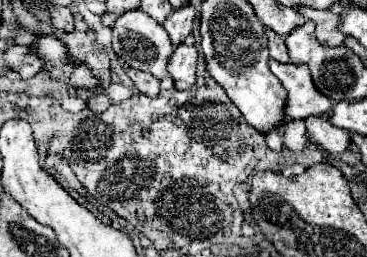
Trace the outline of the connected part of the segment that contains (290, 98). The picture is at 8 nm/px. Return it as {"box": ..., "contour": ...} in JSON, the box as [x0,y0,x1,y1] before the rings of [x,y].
{"box":[268,59,332,119],"contour":[[[270,59],[268,65],[286,89],[286,119],[306,119],[310,115],[322,117],[332,109],[332,101],[316,91],[304,63],[278,63],[276,59]]]}

